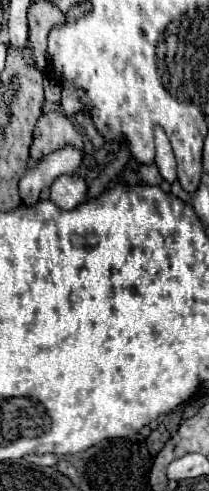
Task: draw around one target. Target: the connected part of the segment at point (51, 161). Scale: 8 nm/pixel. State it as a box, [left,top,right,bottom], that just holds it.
[19,145,81,205]

